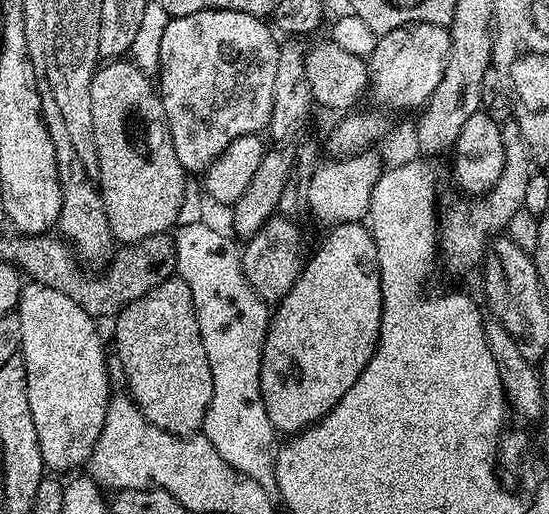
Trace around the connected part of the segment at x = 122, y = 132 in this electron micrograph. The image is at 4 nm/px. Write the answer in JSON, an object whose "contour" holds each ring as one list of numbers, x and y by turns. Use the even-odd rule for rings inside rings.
{"contour":[[110,60,99,65,92,76,92,116,96,132,98,172,96,185,104,200,104,212,108,216,110,230,119,243,139,242,148,236,167,233,179,221,182,201,186,198,188,171,176,160,176,148,172,144,170,129,164,116,162,97,155,83,140,72,130,60],[134,125,142,129,142,146,134,139]]}

